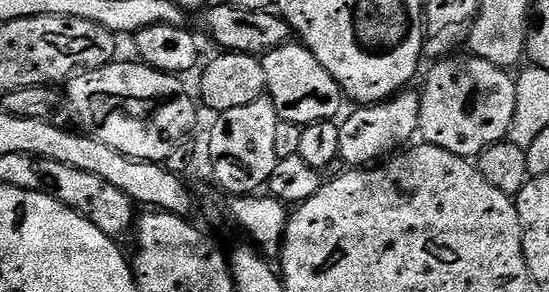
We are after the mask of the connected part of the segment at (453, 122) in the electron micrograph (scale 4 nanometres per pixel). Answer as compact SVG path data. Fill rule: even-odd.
M449 56L437 61L424 82L424 90L419 95L421 114L418 134L429 146L437 146L446 152L472 160L486 148L509 137L516 107L516 79L503 66L495 66L475 56L456 57Z

